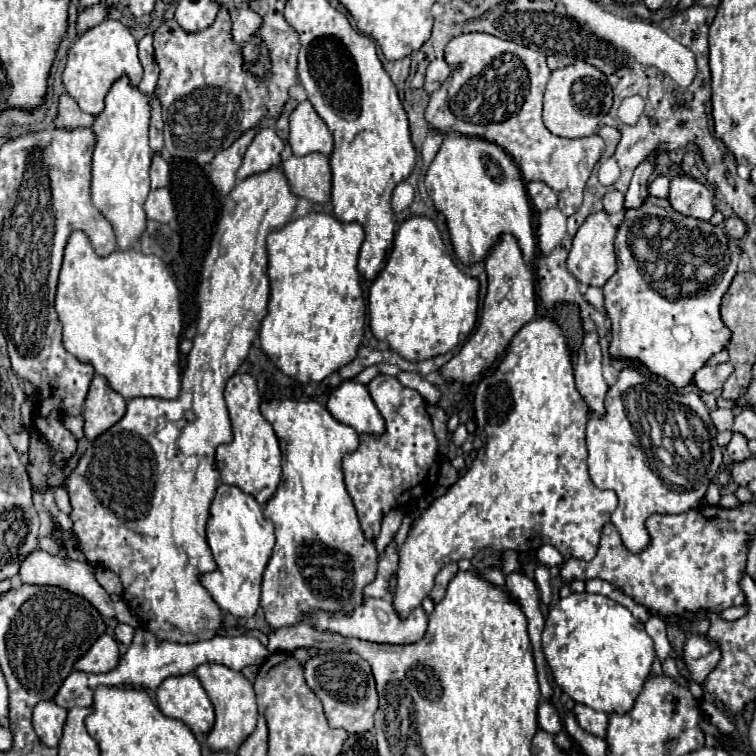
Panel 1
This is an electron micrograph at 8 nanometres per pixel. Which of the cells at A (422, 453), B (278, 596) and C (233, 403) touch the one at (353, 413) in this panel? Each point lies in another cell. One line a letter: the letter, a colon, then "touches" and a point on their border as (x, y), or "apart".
A: touches (377, 411)
B: touches (339, 420)
C: apart

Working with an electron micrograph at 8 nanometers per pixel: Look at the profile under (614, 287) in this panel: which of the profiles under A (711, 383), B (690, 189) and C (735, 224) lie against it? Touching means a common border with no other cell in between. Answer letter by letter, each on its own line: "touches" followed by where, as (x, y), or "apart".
A: touches (696, 371)
B: touches (683, 214)
C: touches (729, 236)

